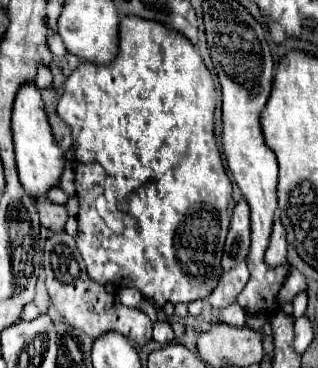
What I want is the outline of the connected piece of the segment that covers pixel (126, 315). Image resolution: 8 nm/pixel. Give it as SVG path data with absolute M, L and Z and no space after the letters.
M66 238L66 242L68 242L68 248L70 248L72 256L74 256L74 258L78 260L78 264L80 264L80 276L74 278L72 282L62 282L62 278L58 278L58 276L54 274L52 264L48 264L48 262L44 264L44 266L46 266L46 280L44 280L44 282L46 282L46 288L48 288L50 300L52 300L54 308L62 314L62 318L64 318L70 326L74 326L74 328L86 332L90 338L98 338L100 334L104 334L104 332L108 332L108 330L114 330L114 332L120 332L120 334L124 334L126 338L134 340L134 342L140 344L140 346L150 344L150 342L152 342L152 320L146 316L146 312L142 312L142 310L138 310L138 308L128 308L128 306L124 306L114 294L106 294L104 286L100 286L98 282L92 282L92 280L88 278L88 274L84 274L84 262L82 262L82 258L80 258L80 254L78 254L78 250L76 250L76 244L74 244L70 238Z

